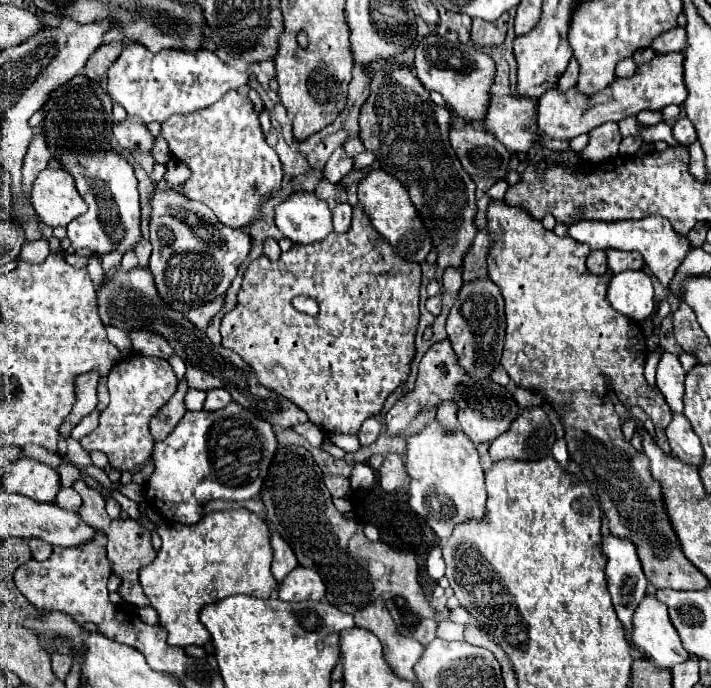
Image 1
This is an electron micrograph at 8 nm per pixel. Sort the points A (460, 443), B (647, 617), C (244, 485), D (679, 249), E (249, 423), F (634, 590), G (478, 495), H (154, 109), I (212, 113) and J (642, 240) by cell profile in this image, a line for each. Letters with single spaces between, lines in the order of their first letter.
A G
B
C E
D J
F
H
I

